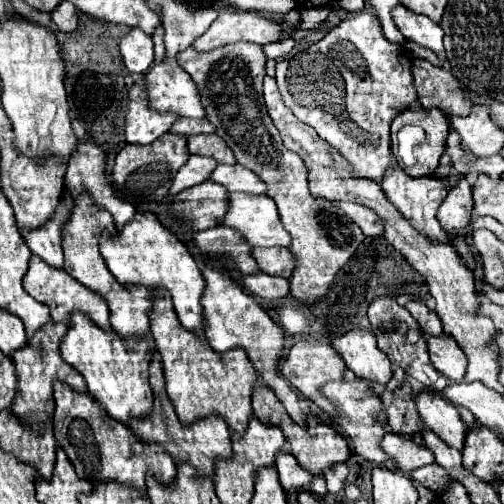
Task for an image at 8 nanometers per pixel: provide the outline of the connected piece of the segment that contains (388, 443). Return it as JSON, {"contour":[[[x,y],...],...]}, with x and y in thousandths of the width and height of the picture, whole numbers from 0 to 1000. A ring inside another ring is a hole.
{"contour":[[[768,859],[756,875],[756,887],[788,915],[796,938],[815,938],[827,927],[851,923],[863,915],[863,903],[843,883],[827,883],[815,871],[800,871],[788,859]]]}

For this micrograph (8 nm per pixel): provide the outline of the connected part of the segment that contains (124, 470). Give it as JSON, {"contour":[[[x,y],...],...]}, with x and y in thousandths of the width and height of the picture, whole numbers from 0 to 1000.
{"contour":[[[109,756],[105,760],[109,819],[105,819],[105,855],[113,883],[137,903],[141,919],[157,946],[169,946],[185,962],[192,954],[228,954],[244,962],[268,962],[292,982],[288,942],[304,938],[315,954],[339,958],[347,946],[347,915],[319,883],[300,883],[280,875],[252,843],[224,835],[208,812],[188,796],[177,776],[153,776],[137,764]]]}

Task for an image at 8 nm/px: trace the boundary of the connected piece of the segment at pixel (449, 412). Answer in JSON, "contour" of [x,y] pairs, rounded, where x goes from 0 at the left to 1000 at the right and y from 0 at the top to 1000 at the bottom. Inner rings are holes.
{"contour":[[[843,772],[827,780],[823,804],[839,839],[859,859],[867,859],[887,883],[899,883],[899,891],[919,891],[927,843],[915,835],[911,815],[891,796],[871,788],[867,776]]]}

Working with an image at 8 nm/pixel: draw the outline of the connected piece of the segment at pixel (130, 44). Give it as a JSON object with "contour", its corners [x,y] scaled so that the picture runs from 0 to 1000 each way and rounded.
{"contour":[[[260,58],[240,77],[240,109],[256,145],[288,149],[304,125],[304,81],[280,58]]]}

